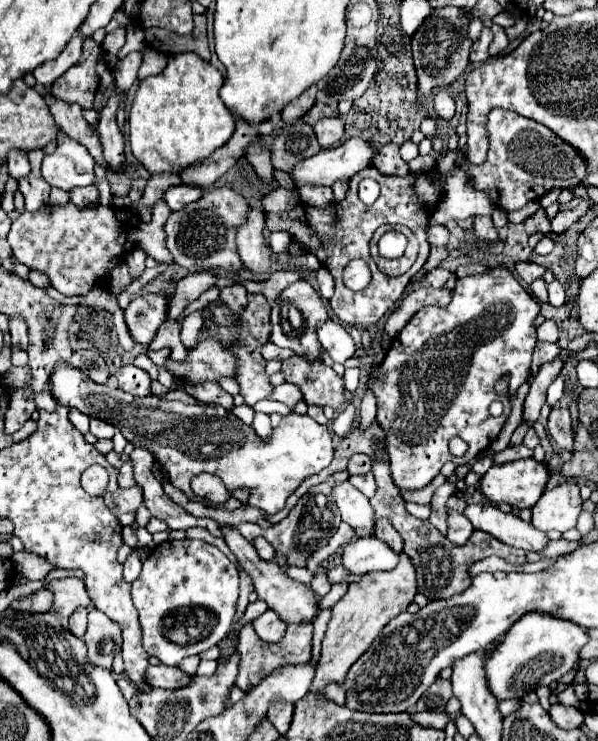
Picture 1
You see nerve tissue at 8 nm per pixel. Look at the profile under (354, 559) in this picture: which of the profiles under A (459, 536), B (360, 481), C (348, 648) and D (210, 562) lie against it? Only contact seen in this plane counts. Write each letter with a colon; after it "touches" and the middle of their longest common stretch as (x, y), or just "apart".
A: apart
B: apart
C: touches (382, 570)
D: apart

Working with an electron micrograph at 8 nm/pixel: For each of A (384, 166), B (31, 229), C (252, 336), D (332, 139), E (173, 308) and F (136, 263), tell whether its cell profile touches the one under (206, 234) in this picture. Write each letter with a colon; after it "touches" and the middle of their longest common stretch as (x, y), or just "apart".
A: apart
B: touches (165, 239)
C: apart
D: apart
E: touches (200, 270)
F: apart

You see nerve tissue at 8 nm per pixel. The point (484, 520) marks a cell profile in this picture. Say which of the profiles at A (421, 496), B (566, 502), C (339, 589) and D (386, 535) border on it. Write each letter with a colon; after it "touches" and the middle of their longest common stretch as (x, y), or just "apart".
A: apart
B: touches (536, 527)
C: apart
D: apart

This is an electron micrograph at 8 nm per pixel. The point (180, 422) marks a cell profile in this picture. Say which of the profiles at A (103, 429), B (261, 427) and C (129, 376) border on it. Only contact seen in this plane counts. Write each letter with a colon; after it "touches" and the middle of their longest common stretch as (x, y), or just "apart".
A: touches (105, 420)
B: touches (260, 436)
C: touches (133, 395)

